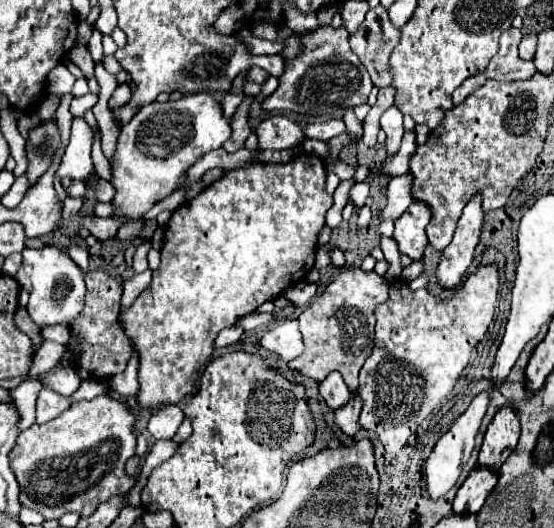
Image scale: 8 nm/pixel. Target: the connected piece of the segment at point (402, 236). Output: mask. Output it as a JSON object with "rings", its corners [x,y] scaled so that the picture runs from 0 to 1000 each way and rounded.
{"rings":[[[744,381],[744,388],[711,419],[711,453],[718,456],[722,479],[733,479],[747,494],[762,487],[765,468],[773,464],[769,426],[776,415],[780,403],[773,403],[773,388],[755,388],[755,381]]]}

